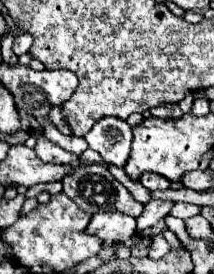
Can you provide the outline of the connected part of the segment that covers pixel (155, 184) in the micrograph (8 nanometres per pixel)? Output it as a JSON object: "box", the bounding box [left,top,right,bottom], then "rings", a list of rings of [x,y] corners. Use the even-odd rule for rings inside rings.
{"box":[141,173,171,191],"rings":[[[143,173],[143,175],[141,175],[141,183],[143,183],[149,191],[169,189],[169,187],[171,187],[171,181],[167,181],[163,175],[157,175],[157,173]]]}

